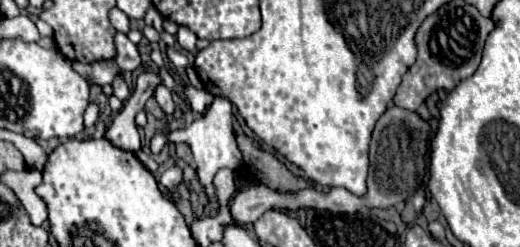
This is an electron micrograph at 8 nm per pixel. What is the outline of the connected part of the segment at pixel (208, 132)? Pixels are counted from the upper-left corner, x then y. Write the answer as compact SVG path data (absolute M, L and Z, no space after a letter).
M216 96L210 110L200 120L194 120L188 128L154 136L152 142L150 142L150 150L154 154L158 154L164 146L164 142L174 142L174 144L176 142L186 142L190 146L190 150L194 154L194 160L196 160L196 172L198 172L200 184L210 198L216 196L216 190L214 190L214 184L212 184L214 174L220 168L228 168L230 164L242 164L242 152L238 150L238 144L236 144L236 138L234 138L234 132L232 132L232 102L222 98L222 96Z

